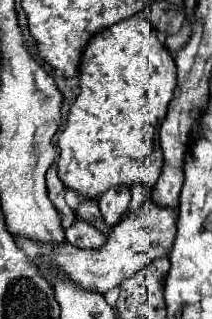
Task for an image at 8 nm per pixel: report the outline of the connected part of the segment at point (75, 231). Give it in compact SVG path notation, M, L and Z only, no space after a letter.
M75 221L69 229L65 229L65 239L75 247L91 247L91 249L101 247L105 243L105 235L85 221Z

